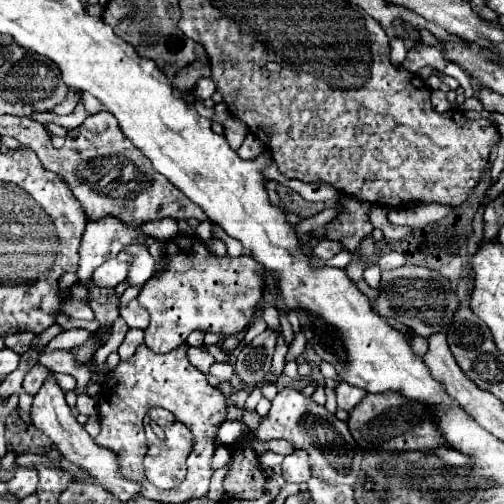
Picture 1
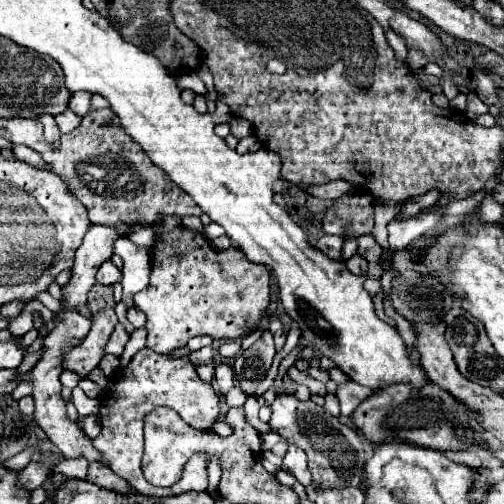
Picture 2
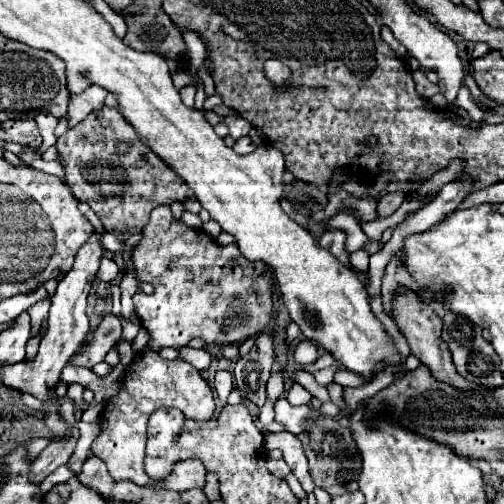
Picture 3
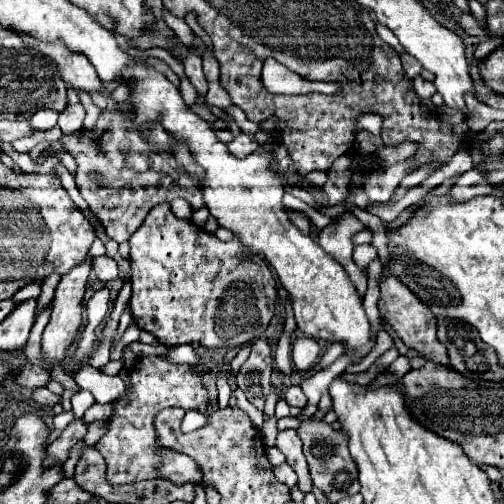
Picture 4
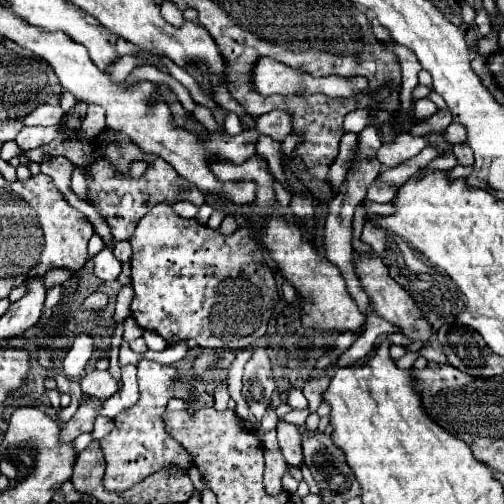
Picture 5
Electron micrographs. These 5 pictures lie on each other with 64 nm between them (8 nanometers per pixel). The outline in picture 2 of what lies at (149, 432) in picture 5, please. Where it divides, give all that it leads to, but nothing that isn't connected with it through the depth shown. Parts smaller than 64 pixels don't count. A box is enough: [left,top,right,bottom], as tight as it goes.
[92,348,218,497]

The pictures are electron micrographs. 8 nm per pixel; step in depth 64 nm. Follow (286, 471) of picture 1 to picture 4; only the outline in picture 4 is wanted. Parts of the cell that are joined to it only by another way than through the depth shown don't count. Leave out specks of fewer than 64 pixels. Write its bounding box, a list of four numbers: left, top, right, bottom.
[276,428,312,492]

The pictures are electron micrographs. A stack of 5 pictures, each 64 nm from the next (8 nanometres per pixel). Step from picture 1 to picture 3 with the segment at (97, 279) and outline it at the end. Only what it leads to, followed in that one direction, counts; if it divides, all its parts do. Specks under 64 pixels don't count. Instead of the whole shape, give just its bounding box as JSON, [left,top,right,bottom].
[98,258,118,282]

